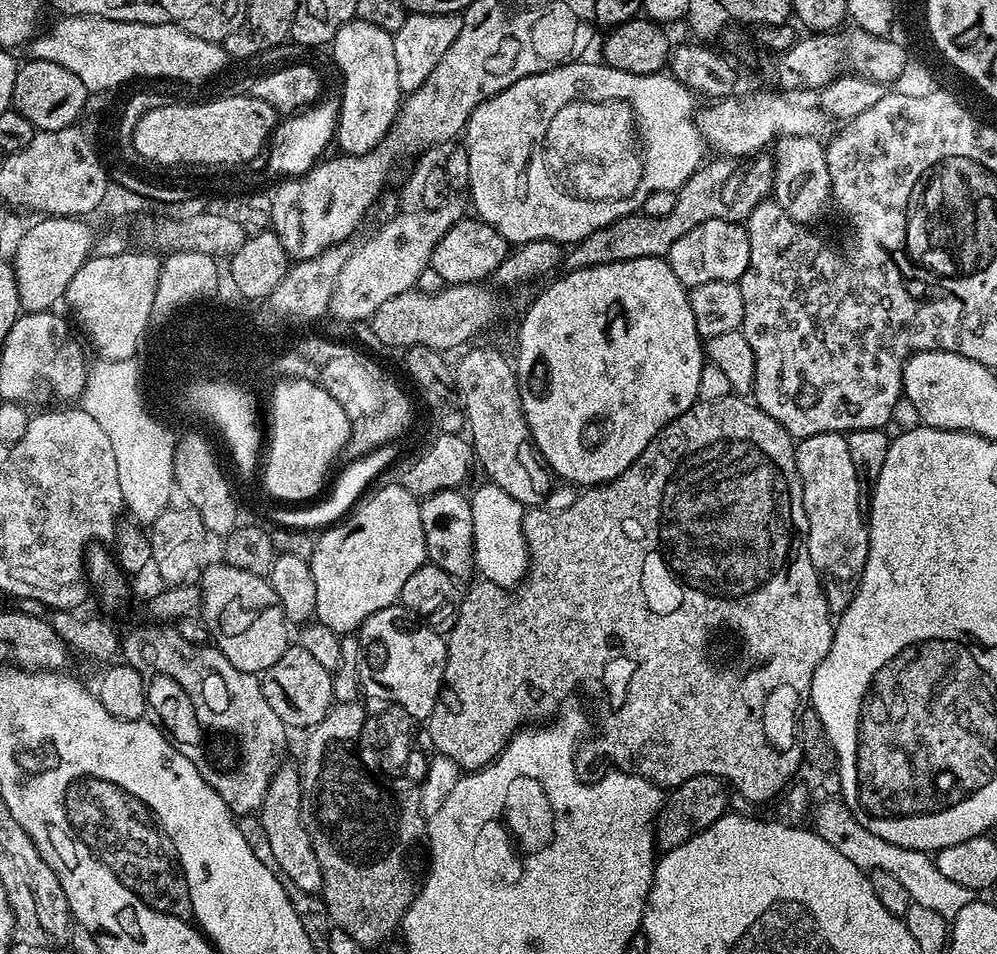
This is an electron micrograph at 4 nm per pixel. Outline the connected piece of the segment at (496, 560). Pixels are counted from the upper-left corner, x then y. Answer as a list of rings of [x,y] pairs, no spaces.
[[[484,482],[476,493],[471,493],[470,499],[474,518],[475,571],[500,588],[515,589],[530,567],[528,544],[524,540],[525,505],[510,498],[506,490],[491,482]]]

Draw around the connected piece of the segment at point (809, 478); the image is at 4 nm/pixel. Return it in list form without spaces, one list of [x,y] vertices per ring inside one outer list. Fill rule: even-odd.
[[[819,432],[803,437],[796,446],[796,465],[808,523],[810,562],[814,562],[814,570],[820,575],[829,612],[839,614],[854,602],[868,553],[868,525],[865,513],[858,510],[860,483],[858,474],[854,474],[847,435]]]

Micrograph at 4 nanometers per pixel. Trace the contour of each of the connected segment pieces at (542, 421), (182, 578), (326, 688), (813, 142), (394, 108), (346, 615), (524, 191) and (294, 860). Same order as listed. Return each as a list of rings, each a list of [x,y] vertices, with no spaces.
[[[658,256],[634,258],[626,262],[599,264],[593,268],[577,268],[565,273],[561,280],[554,281],[529,306],[528,313],[520,324],[520,333],[516,336],[516,360],[514,356],[516,381],[520,387],[520,401],[532,441],[544,456],[544,463],[549,469],[561,481],[573,486],[605,484],[625,472],[667,424],[686,414],[686,410],[690,410],[690,406],[696,403],[699,397],[699,382],[706,363],[706,348],[698,334],[698,326],[694,326],[694,310],[690,310],[688,298],[689,289],[685,288],[682,282],[678,282],[678,277],[674,275],[674,270],[670,270],[667,259]]]
[[[170,506],[155,519],[152,525],[149,525],[151,565],[154,570],[156,568],[165,585],[197,584],[201,574],[213,561],[212,543],[214,540],[197,511],[190,506],[176,507]]]
[[[290,646],[270,670],[262,673],[260,680],[262,694],[266,702],[282,718],[282,722],[292,730],[304,728],[311,730],[315,724],[322,722],[326,714],[334,706],[332,698],[332,673],[326,670],[326,666],[320,665],[314,657],[298,646]]]
[[[781,136],[775,141],[775,148],[776,177],[772,180],[772,192],[776,205],[796,224],[815,225],[815,220],[830,208],[832,199],[825,145],[812,136]]]
[[[351,20],[336,29],[336,37],[332,39],[330,51],[344,75],[344,92],[339,97],[340,114],[336,121],[335,143],[340,143],[339,151],[345,156],[361,156],[377,148],[384,135],[396,121],[402,103],[402,93],[398,86],[398,61],[394,59],[393,33],[382,30],[379,26],[370,26],[370,22]]]
[[[399,482],[370,496],[361,499],[339,522],[325,527],[312,549],[315,619],[332,632],[355,633],[370,614],[393,607],[406,578],[428,560],[420,500]]]
[[[569,62],[554,70],[546,70],[542,74],[522,78],[514,82],[514,86],[506,86],[506,90],[494,94],[486,102],[479,104],[470,114],[468,125],[464,127],[462,147],[470,158],[470,178],[466,192],[470,197],[471,207],[473,204],[476,207],[475,215],[490,226],[494,226],[494,230],[498,230],[498,234],[502,234],[502,238],[506,238],[509,245],[515,246],[535,240],[553,240],[565,246],[577,244],[579,240],[594,234],[594,230],[643,209],[646,198],[650,198],[650,194],[676,192],[693,176],[697,168],[705,163],[706,145],[697,120],[698,97],[695,92],[675,80],[667,71],[654,74],[630,74],[617,68],[609,68],[603,62],[580,63],[584,62]]]
[[[295,767],[277,768],[272,776],[270,786],[266,790],[264,805],[258,813],[262,822],[262,830],[266,830],[266,838],[270,841],[270,850],[278,866],[298,886],[307,892],[319,893],[324,886],[322,870],[318,866],[318,858],[312,849],[312,839],[306,834],[306,826],[302,822],[302,790],[300,774]]]

